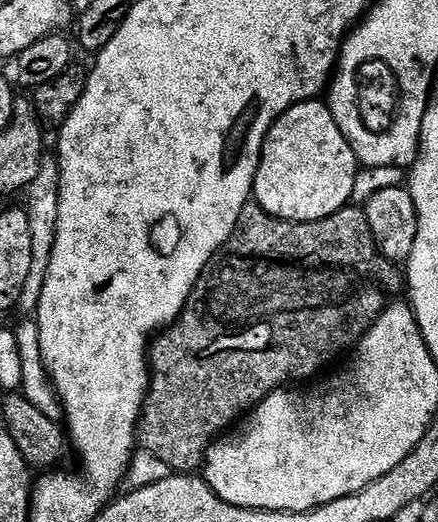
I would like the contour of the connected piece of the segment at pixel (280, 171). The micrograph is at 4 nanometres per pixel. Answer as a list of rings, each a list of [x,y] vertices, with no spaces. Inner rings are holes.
[[[318,98],[301,100],[299,104],[292,105],[268,130],[262,144],[262,157],[258,163],[252,196],[265,212],[282,220],[316,222],[320,218],[328,218],[328,214],[336,214],[351,203],[353,182],[359,169],[358,156],[344,138],[340,126],[336,126],[329,103]]]

